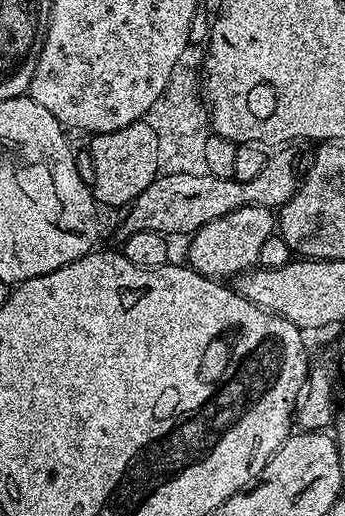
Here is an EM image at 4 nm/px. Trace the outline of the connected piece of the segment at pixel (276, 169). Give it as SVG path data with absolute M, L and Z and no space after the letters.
M282 148L271 153L266 160L266 167L256 176L256 180L237 182L235 178L217 178L211 174L184 176L183 174L163 173L154 179L135 202L130 203L126 219L118 226L119 239L132 236L132 232L156 232L173 236L173 234L193 235L204 224L228 212L239 210L241 206L268 206L280 208L298 190L300 173L294 167L294 158L289 149Z

